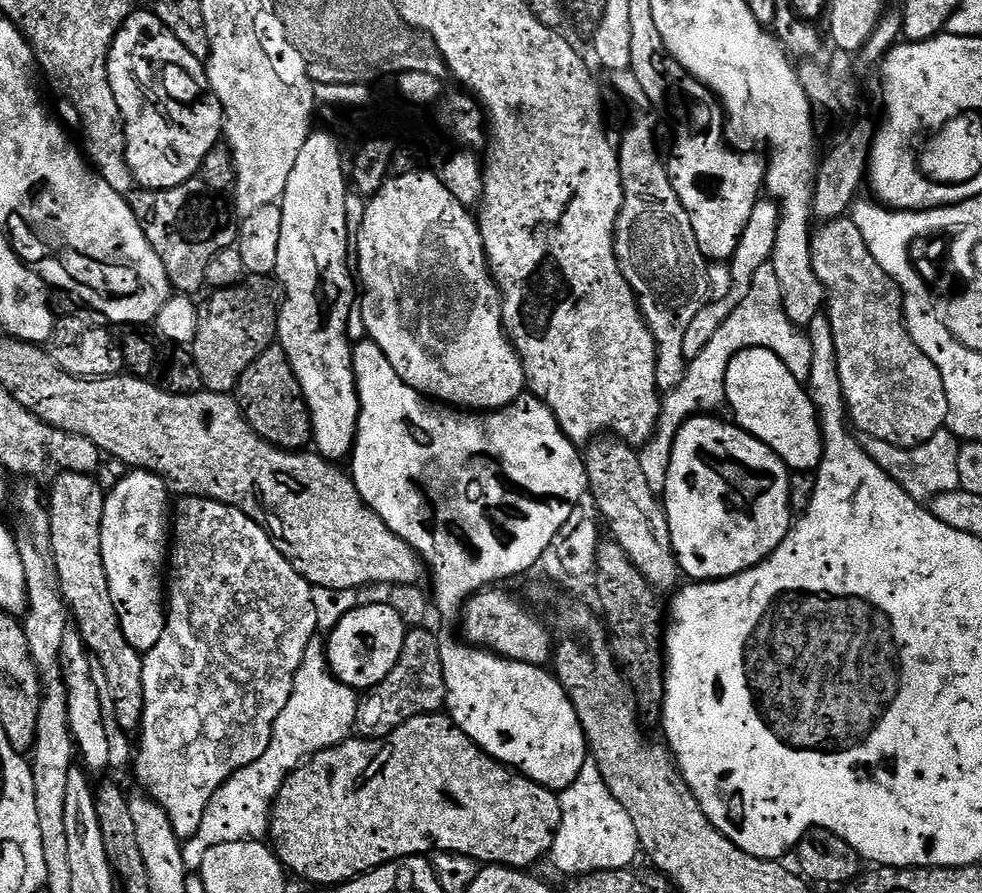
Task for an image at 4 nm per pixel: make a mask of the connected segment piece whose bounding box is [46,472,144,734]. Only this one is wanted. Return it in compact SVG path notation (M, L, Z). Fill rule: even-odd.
M61 472L51 481L52 497L47 497L48 517L50 518L50 555L56 569L56 578L60 595L64 598L67 611L70 613L74 626L80 631L80 637L88 647L94 660L105 670L109 683L109 694L114 698L117 708L118 724L124 732L135 733L140 726L144 713L144 656L126 642L126 634L122 634L122 626L118 622L118 614L114 610L114 602L108 593L106 582L106 566L102 562L102 510L104 509L105 489L100 489L95 475L86 472Z

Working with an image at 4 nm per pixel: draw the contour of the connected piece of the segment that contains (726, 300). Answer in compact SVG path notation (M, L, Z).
M761 198L757 200L754 210L750 214L750 222L746 222L746 230L742 230L742 238L738 238L738 250L734 250L730 261L732 267L732 285L728 288L728 293L721 300L713 299L705 304L703 312L699 312L686 326L686 339L682 342L685 361L690 361L714 338L714 334L722 327L722 322L742 306L746 294L750 294L750 286L754 282L754 274L758 274L761 266L766 266L772 259L772 250L774 248L774 238L778 234L778 222L780 221L780 206L777 201L771 198Z

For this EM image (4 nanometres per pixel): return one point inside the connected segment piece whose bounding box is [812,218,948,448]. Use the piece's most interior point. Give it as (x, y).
(894, 393)

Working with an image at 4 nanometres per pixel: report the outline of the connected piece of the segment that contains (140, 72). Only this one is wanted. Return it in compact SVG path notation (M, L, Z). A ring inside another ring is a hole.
M133 11L118 30L118 34L112 43L112 49L108 55L108 77L110 78L110 86L114 90L114 98L118 102L118 110L124 119L124 133L128 143L126 154L128 155L128 165L132 171L133 181L144 190L163 190L193 179L199 173L206 154L210 154L210 150L221 143L224 131L224 107L218 102L218 98L210 86L205 61L199 60L194 54L190 54L190 50L186 50L186 46L182 46L182 42L178 42L178 38L174 38L174 34L170 34L170 30L166 30L166 26L157 18L155 11Z

